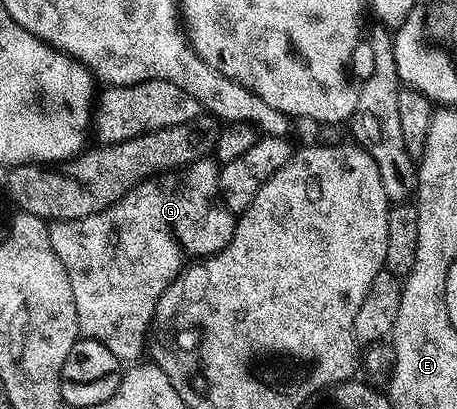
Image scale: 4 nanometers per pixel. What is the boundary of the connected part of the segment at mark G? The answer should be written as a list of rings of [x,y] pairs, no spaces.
[[[216,160],[196,161],[184,166],[180,171],[174,171],[168,175],[161,175],[156,179],[144,181],[142,185],[138,185],[136,189],[131,190],[127,195],[123,195],[123,199],[119,199],[111,207],[107,207],[95,215],[87,215],[83,219],[75,219],[74,221],[53,221],[49,225],[51,247],[55,247],[55,255],[59,255],[63,267],[66,269],[67,279],[71,283],[71,295],[75,295],[77,331],[81,337],[89,337],[92,341],[103,343],[103,347],[107,347],[107,351],[111,351],[111,355],[115,355],[115,359],[119,359],[122,363],[137,363],[142,360],[141,352],[144,349],[146,352],[147,349],[145,332],[148,331],[149,325],[151,329],[151,326],[154,324],[153,316],[157,310],[157,301],[163,295],[163,291],[167,291],[169,284],[181,274],[182,269],[185,268],[190,259],[211,257],[214,253],[223,251],[223,247],[227,247],[227,243],[231,243],[235,214],[227,206],[219,203],[221,191],[219,187],[220,174],[221,170]]]

